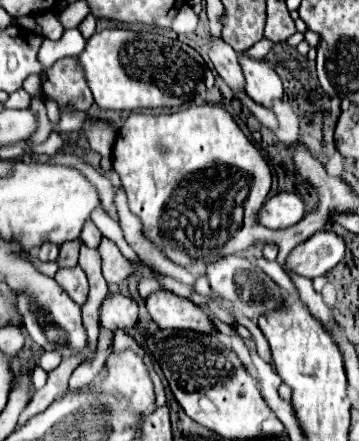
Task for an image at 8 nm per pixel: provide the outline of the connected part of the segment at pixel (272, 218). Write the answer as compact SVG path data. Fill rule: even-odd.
M280 192L268 198L260 206L260 210L256 212L256 220L260 226L266 226L270 230L280 230L280 228L288 228L300 222L304 214L306 214L304 204L296 194Z

